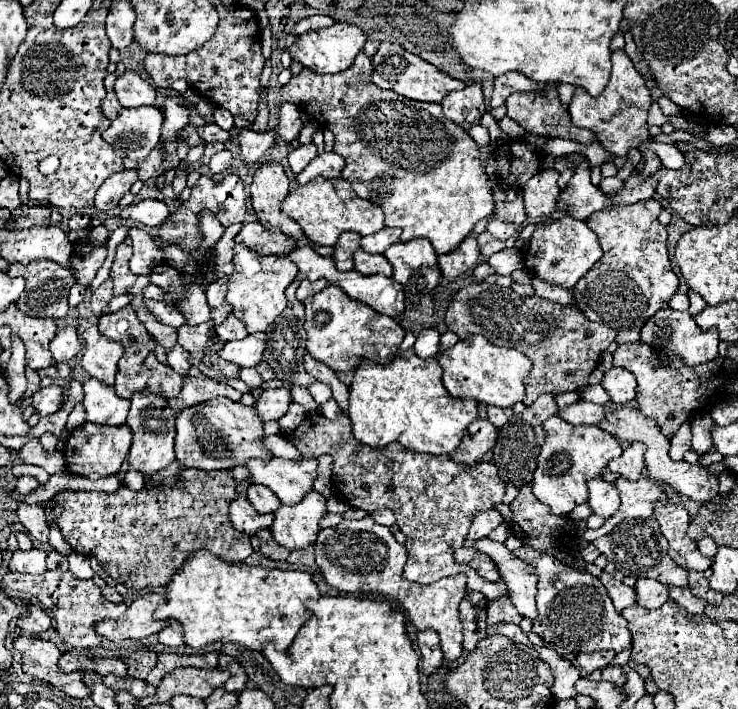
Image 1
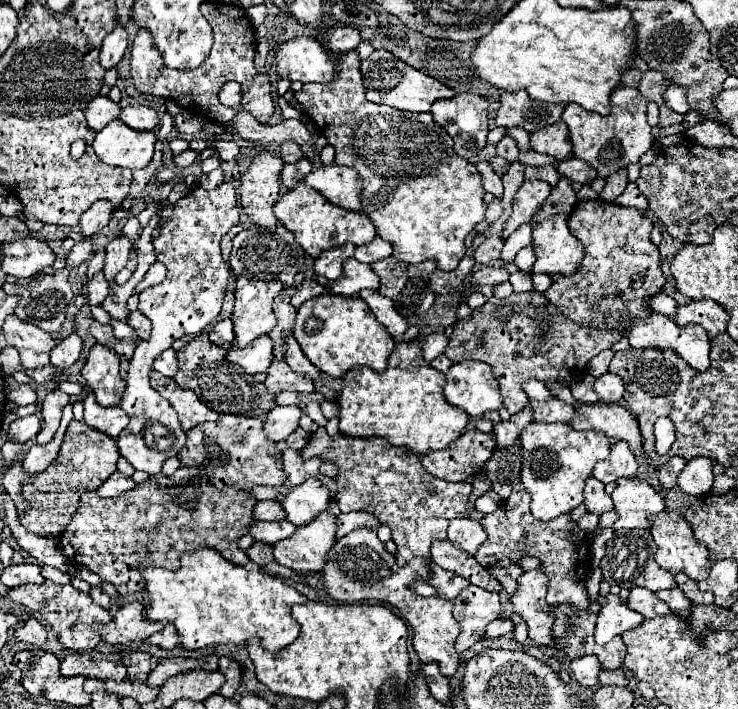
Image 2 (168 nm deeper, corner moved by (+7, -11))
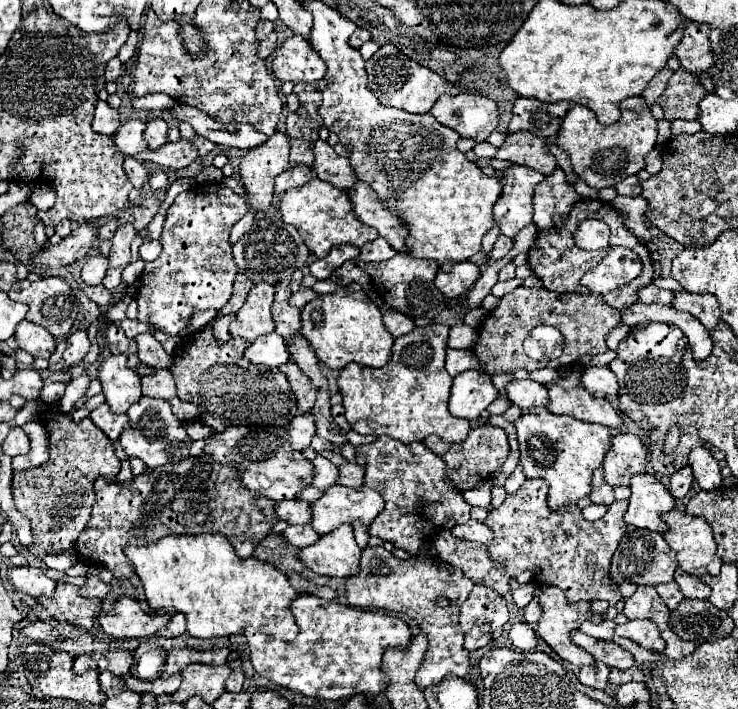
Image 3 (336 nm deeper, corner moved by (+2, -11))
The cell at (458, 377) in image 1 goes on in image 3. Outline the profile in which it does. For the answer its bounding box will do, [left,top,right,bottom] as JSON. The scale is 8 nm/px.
[448,370,498,420]

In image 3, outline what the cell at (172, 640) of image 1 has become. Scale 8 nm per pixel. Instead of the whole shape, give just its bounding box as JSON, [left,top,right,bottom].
[164,614,186,638]

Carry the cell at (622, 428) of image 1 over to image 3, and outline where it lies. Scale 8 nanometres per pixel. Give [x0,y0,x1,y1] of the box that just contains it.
[546,370,624,428]

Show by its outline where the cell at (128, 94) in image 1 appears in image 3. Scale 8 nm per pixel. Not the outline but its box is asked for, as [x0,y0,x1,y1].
[144,118,168,148]

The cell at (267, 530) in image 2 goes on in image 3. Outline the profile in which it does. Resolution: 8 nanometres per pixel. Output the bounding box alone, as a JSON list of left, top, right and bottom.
[282,524,318,548]

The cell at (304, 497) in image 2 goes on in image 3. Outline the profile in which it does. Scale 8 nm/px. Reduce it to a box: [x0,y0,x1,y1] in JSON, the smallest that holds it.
[310,484,382,534]

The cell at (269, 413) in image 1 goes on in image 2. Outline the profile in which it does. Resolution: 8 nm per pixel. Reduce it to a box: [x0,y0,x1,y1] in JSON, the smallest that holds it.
[265,406,301,442]

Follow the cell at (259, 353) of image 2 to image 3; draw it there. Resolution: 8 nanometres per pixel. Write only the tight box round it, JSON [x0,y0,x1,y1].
[244,332,290,368]

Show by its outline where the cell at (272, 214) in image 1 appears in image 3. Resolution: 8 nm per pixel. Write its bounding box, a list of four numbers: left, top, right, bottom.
[240,132,288,212]

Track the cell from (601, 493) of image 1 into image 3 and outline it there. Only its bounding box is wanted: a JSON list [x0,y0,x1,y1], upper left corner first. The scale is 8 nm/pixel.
[590,470,614,506]

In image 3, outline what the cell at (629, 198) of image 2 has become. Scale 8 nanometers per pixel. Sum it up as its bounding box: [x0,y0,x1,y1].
[612,196,650,242]

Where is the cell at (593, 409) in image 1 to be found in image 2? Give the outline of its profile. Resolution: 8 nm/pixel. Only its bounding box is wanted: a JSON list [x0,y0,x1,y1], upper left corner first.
[529,398,573,422]

